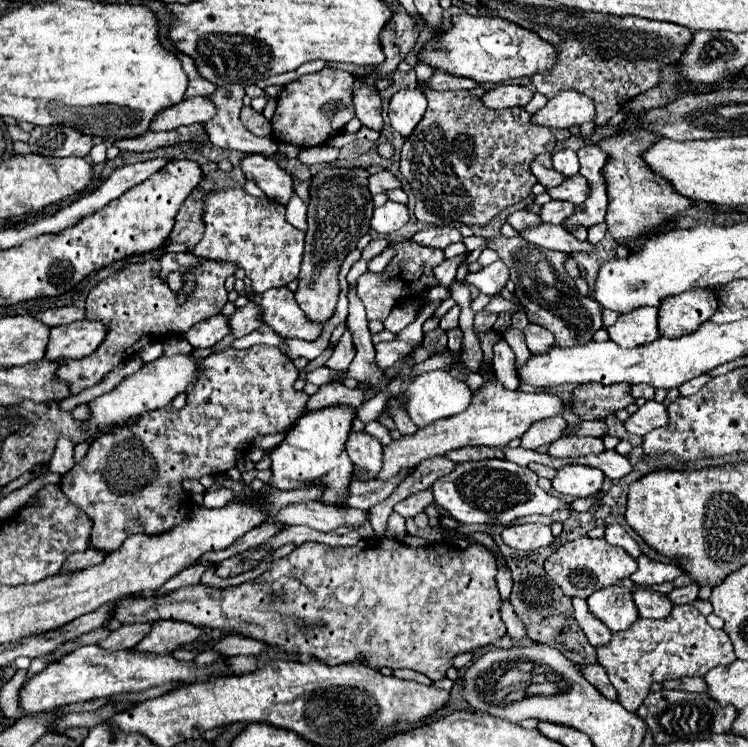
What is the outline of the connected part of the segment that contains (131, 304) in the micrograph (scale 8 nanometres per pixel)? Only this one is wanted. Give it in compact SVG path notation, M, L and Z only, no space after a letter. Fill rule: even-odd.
M184 252L184 254L164 254L158 260L146 260L142 264L132 264L118 272L112 272L106 280L94 286L86 298L86 318L102 320L108 326L106 340L88 358L60 360L58 380L66 382L72 394L78 394L98 384L108 372L112 372L124 360L136 356L144 346L166 338L166 332L182 334L194 324L218 314L222 306L228 302L224 282L230 274L234 274L234 270L236 266L232 264L214 264L214 262L204 264L204 260L198 260L196 256ZM174 270L182 274L192 270L196 274L196 290L186 298L184 304L176 302L176 294L168 288L166 282L166 276ZM152 272L160 272L162 278L154 276Z

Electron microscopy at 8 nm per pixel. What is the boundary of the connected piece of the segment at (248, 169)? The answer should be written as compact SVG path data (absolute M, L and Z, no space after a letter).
M248 154L242 162L242 172L246 178L256 182L256 186L274 202L286 206L294 196L294 180L286 174L274 160L262 154Z

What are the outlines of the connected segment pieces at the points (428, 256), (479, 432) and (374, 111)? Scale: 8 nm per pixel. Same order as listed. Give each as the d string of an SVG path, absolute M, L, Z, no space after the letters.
M406 240L402 244L392 244L396 250L394 260L388 264L386 272L374 274L374 272L364 272L358 278L358 296L366 306L366 314L370 320L384 320L394 304L400 300L412 300L420 296L428 286L434 286L434 268L444 262L444 254L438 248L424 248L420 244L414 244L412 240Z
M498 380L484 382L484 386L474 394L470 408L460 412L458 416L436 420L434 424L420 428L414 436L402 436L384 448L384 464L378 478L386 480L398 474L400 470L414 468L422 460L430 456L440 456L450 450L462 446L506 446L514 438L522 438L522 434L536 422L560 416L564 402L548 392L522 392L522 390L506 390Z
M356 76L354 82L354 106L356 106L356 116L362 120L364 126L380 130L382 128L382 116L380 116L380 94L366 86L366 76Z

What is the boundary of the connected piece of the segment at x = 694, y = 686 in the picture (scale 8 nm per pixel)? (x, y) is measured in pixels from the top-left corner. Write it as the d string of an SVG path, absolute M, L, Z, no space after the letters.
M680 678L680 680L670 680L670 682L664 682L662 688L686 690L686 692L706 692L706 686L702 684L702 678Z

